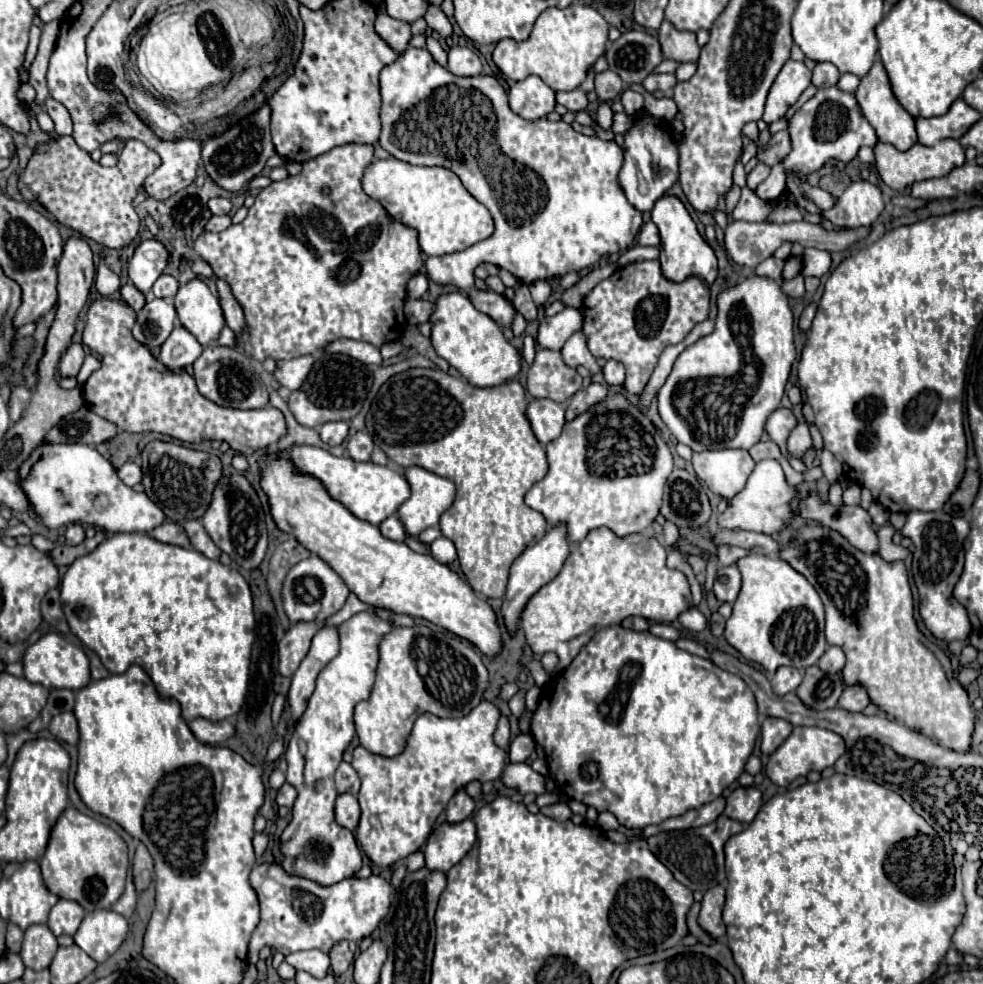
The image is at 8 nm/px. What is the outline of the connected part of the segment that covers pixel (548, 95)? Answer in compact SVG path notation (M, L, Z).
M528 76L526 80L516 82L510 88L508 98L510 98L510 108L518 116L530 122L546 118L550 112L554 112L556 106L554 90L546 86L544 80L538 76Z

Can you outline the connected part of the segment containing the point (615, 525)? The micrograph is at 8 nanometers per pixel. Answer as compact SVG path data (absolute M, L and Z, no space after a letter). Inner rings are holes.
M612 394L586 414L566 422L560 438L546 446L546 454L550 470L528 490L526 504L540 512L550 526L564 524L572 548L594 528L606 526L618 538L626 538L646 530L658 516L662 488L672 472L672 454L656 434L654 424L650 428L650 418L626 396ZM654 442L656 458L652 458L652 470L648 470L648 474L636 474L640 460L654 454ZM602 466L608 466L608 470L616 466L614 470L618 470L618 474L596 474L596 468L606 470Z

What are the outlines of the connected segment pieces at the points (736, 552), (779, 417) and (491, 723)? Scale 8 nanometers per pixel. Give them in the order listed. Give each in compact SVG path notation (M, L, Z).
M720 546L720 548L718 548L718 558L720 558L720 564L722 564L722 566L734 564L736 560L740 560L740 558L746 556L746 554L748 554L748 550L738 548L738 546Z
M776 408L770 416L768 416L768 420L766 420L766 432L770 434L770 438L780 446L780 450L782 450L782 454L786 456L786 460L790 462L790 464L798 464L796 462L796 458L792 458L790 454L788 454L788 450L786 450L786 438L788 438L788 434L790 434L790 430L796 426L796 416L792 414L792 410L788 410L788 408Z
M482 700L480 706L476 706L468 716L456 718L456 720L438 718L434 714L422 714L414 724L406 750L396 758L376 756L362 746L358 746L354 750L352 766L362 780L362 788L358 792L362 816L358 822L356 840L374 864L378 864L380 868L386 868L386 866L392 866L392 864L404 860L412 852L418 852L424 846L424 842L428 840L428 834L432 832L434 822L442 814L444 806L450 802L450 798L458 790L462 790L472 780L494 782L500 778L506 788L516 788L520 794L528 794L528 792L544 794L546 792L544 778L538 772L534 772L528 764L506 764L504 762L504 750L498 748L492 740L492 734L496 730L500 716L502 714L500 714L498 706Z

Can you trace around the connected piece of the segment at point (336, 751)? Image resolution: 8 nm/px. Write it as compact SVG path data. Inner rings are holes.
M360 612L338 626L340 652L318 674L316 690L288 742L286 782L298 790L298 798L292 808L292 822L280 836L284 854L282 866L292 874L310 878L324 886L350 878L362 868L362 854L354 834L338 826L334 820L334 800L338 796L334 788L334 770L356 736L352 718L354 706L356 702L370 698L372 678L376 676L376 658L380 658L376 646L380 646L380 638L394 628L396 624L390 618L382 618L374 612Z

